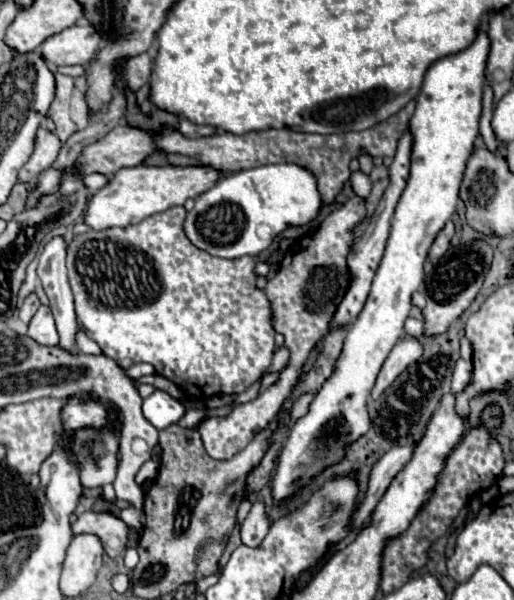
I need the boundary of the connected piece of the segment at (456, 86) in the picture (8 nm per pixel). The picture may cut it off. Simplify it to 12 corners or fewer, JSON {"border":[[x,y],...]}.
{"border":[[490,40],[434,62],[370,296],[272,478],[298,496],[370,428],[478,136]]}

